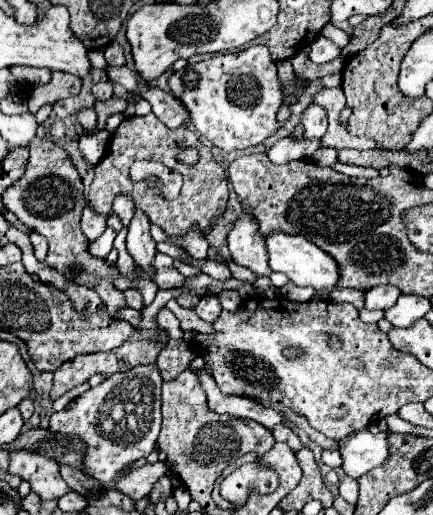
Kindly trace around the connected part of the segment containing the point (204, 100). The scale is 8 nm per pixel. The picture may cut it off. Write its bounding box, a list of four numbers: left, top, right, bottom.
[171,46,303,152]

